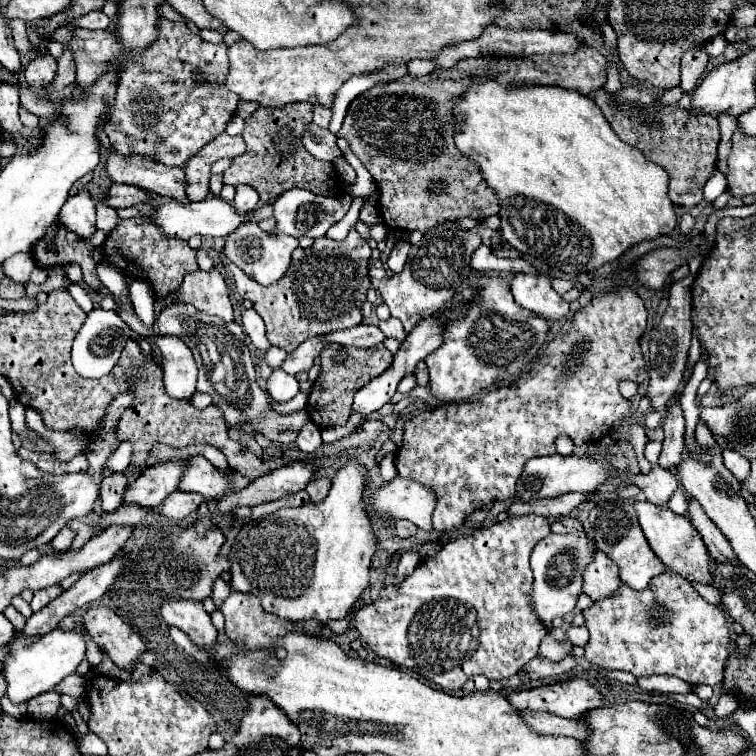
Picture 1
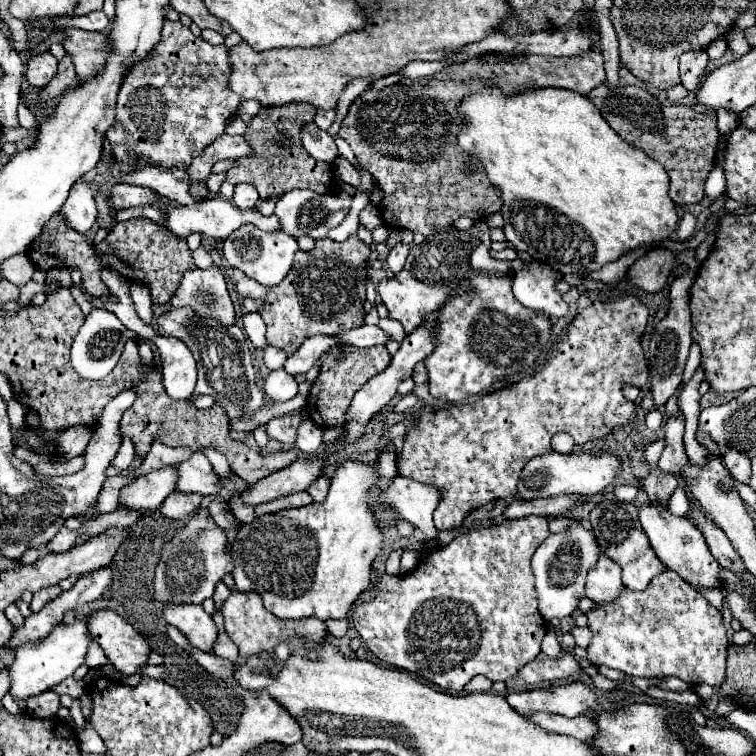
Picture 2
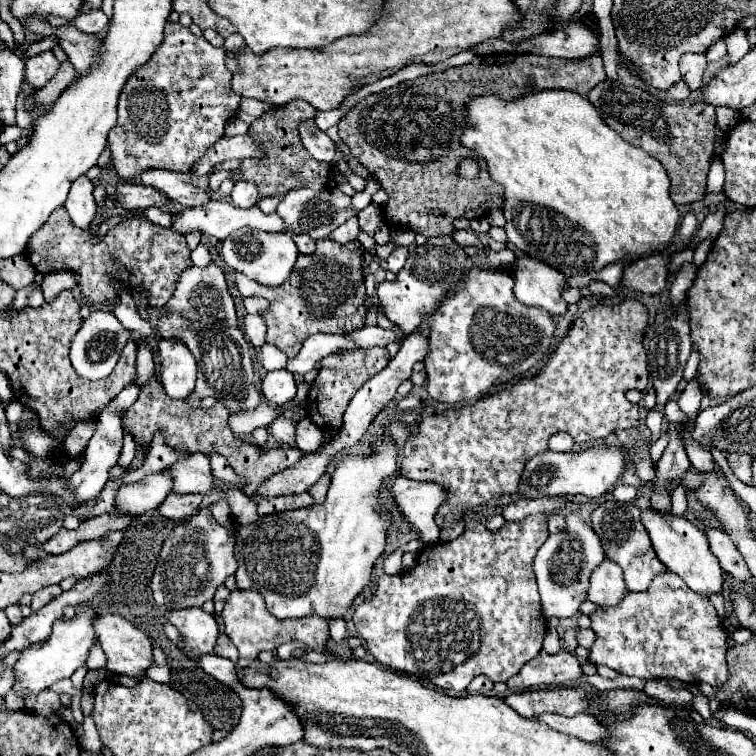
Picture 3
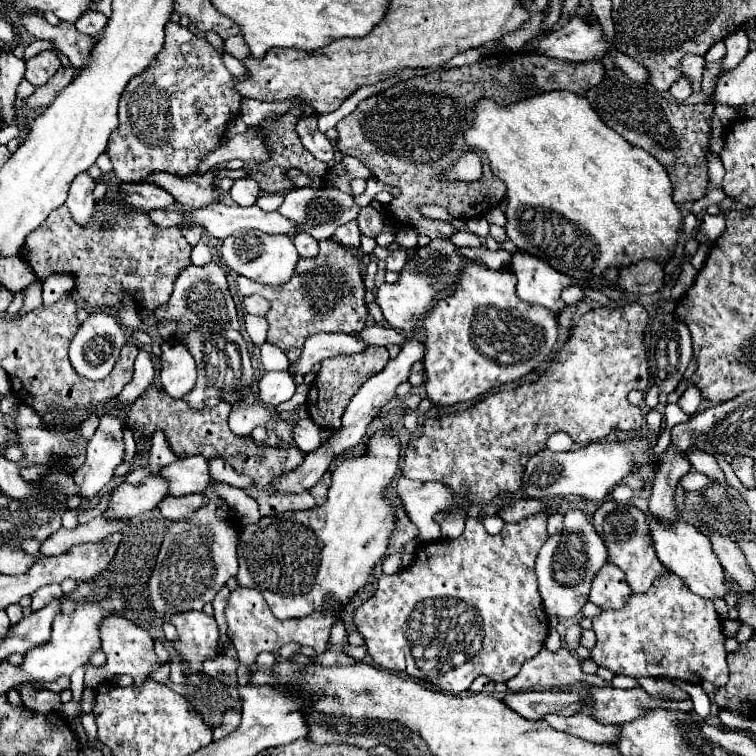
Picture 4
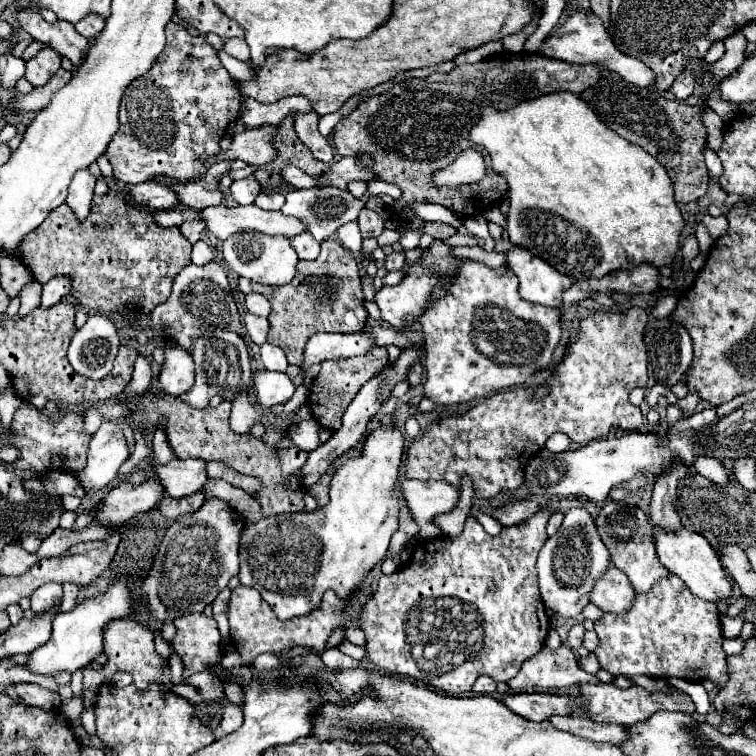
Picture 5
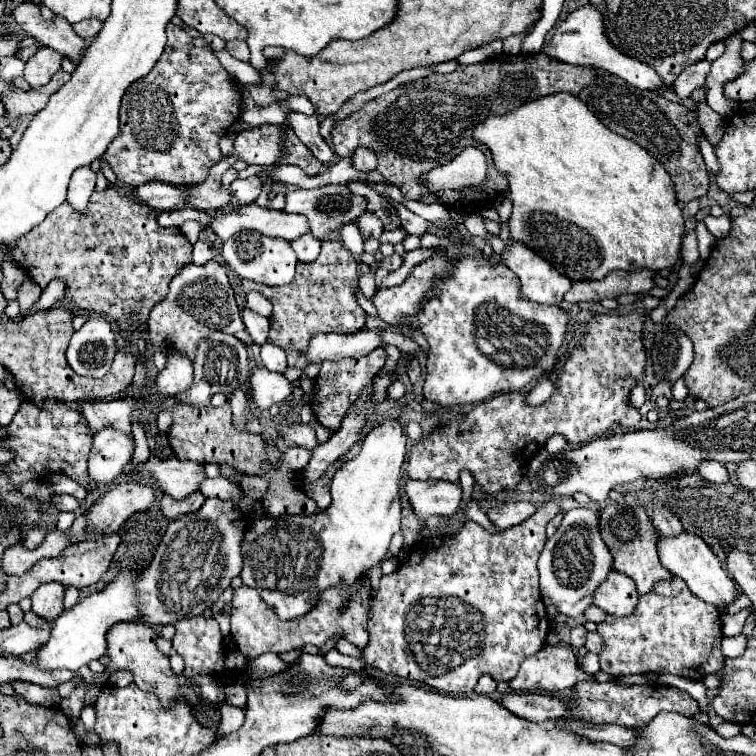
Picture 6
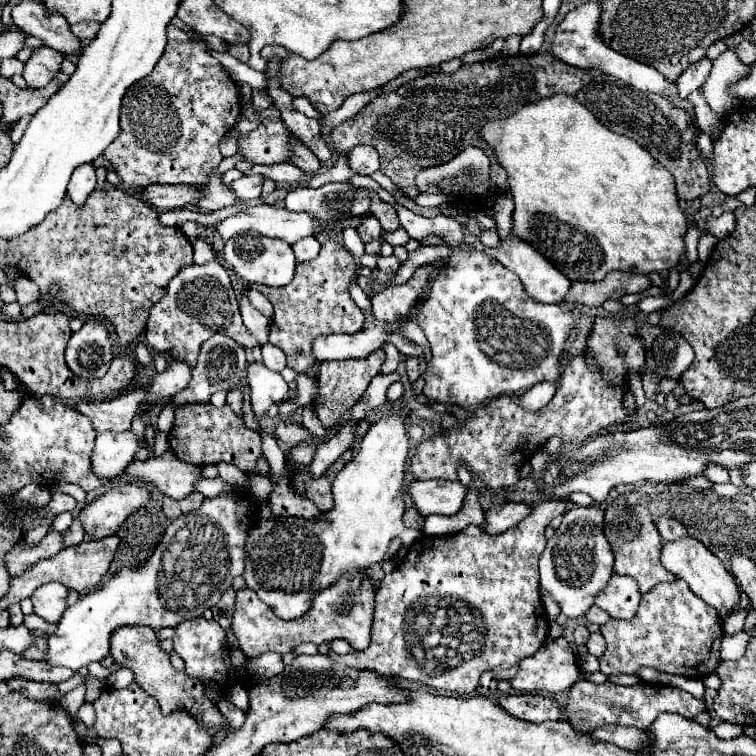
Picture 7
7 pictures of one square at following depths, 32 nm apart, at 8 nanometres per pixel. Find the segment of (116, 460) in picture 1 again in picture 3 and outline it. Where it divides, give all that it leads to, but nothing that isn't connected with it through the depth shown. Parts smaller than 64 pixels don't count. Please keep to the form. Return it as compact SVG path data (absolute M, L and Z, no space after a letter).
M126 434L126 435L127 435L127 439L124 439L121 455L117 463L117 465L122 466L124 468L129 467L137 451L136 448L137 445L134 442L132 436L130 436L130 434Z

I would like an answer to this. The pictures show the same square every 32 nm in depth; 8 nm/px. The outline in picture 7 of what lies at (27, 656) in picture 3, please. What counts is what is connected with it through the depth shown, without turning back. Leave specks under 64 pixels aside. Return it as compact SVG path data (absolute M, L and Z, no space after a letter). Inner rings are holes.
M244 496L204 498L204 504L196 512L188 512L170 522L162 542L144 566L138 570L118 570L104 588L86 594L64 612L56 624L56 632L48 638L44 662L78 672L82 666L108 656L108 636L120 626L144 624L158 630L176 626L180 620L202 616L230 588L232 578L244 572L244 542L254 522L254 508ZM162 598L170 598L170 608Z

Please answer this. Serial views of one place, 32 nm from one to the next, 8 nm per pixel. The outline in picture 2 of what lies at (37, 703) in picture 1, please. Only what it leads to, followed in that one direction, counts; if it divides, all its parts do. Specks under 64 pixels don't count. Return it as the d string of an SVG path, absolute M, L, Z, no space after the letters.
M54 690L42 692L40 696L32 696L32 700L26 700L26 710L34 718L54 718L60 710L60 696Z

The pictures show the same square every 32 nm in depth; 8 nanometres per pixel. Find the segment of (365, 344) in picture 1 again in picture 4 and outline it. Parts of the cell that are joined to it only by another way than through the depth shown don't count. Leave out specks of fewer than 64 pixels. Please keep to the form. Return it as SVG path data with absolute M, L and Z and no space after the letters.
M370 326L356 334L358 340L362 340L366 346L388 346L388 344L404 344L406 336L394 328L382 328L382 326Z

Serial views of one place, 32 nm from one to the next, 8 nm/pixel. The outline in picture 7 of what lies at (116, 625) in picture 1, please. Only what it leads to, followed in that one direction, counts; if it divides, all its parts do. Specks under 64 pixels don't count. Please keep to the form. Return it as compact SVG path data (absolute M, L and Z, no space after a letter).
M122 626L116 628L110 636L110 656L114 658L114 664L120 668L130 668L134 672L136 684L140 684L142 690L152 694L160 702L160 710L164 714L174 712L176 708L186 708L192 712L194 718L202 718L206 726L220 728L224 724L222 714L216 708L216 702L206 698L204 686L200 680L186 676L184 672L176 672L170 664L170 656L160 650L156 632L148 626Z

